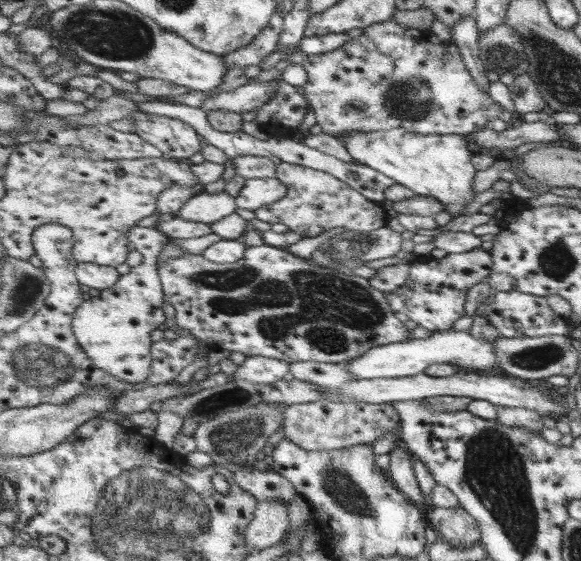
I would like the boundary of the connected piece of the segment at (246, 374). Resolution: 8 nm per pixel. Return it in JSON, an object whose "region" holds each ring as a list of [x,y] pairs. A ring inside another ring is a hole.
{"region":[[[246,356],[234,375],[229,375],[233,380],[247,380],[250,383],[275,384],[290,372],[290,363],[282,359],[263,356]]]}

